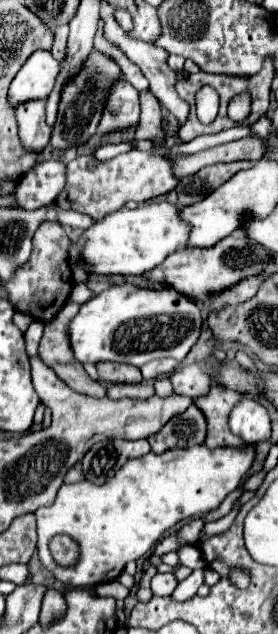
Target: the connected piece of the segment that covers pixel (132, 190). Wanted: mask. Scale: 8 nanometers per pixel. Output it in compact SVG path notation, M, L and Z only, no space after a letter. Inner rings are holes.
M131 150L119 154L111 160L99 162L91 154L77 156L67 164L67 182L61 194L65 198L65 208L89 214L91 218L105 216L105 212L113 212L127 202L147 202L161 194L171 192L177 186L177 178L171 174L171 164L161 152L141 152Z

